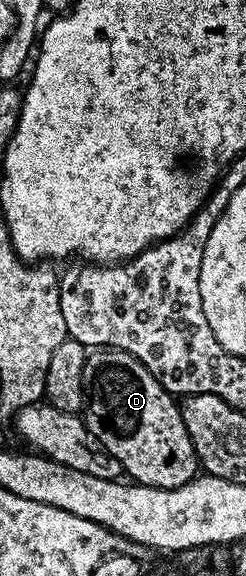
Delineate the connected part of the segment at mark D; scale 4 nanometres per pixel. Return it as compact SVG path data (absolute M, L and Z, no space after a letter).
M93 350L85 357L83 382L87 389L87 403L83 408L83 419L86 429L102 451L109 453L122 464L124 475L128 477L130 481L138 484L146 484L152 488L178 488L197 477L199 474L199 461L197 459L197 451L193 449L193 443L189 437L189 426L186 417L181 415L181 409L173 393L168 392L168 390L149 373L147 366L143 366L134 356L126 352L118 352L116 350Z

